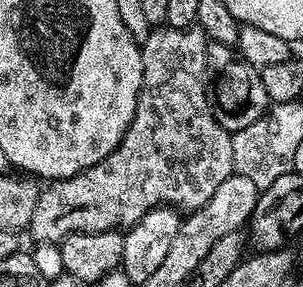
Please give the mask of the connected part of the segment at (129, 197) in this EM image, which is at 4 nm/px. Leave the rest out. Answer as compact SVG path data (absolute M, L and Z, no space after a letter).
M198 26L152 27L141 42L143 49L143 85L137 106L121 142L101 161L82 168L67 180L52 180L40 191L37 210L29 233L43 244L58 245L70 232L111 232L132 228L149 210L170 206L176 210L194 210L213 198L217 186L235 171L232 133L226 132L213 118L207 101L207 35Z

